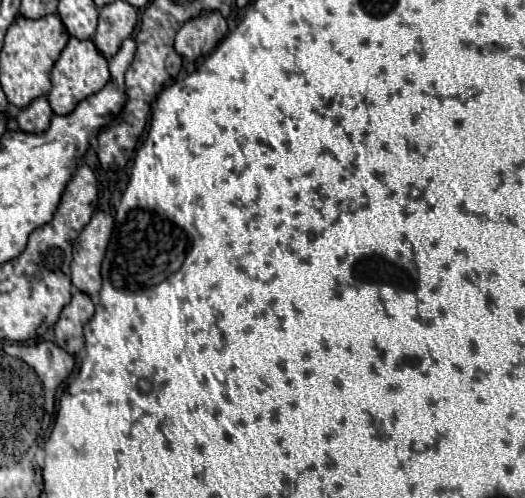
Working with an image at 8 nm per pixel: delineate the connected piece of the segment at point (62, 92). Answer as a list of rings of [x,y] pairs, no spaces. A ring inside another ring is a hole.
[[[70,38],[66,48],[62,50],[58,62],[52,68],[52,92],[48,94],[50,108],[54,114],[70,114],[80,100],[98,92],[110,80],[108,60],[96,50],[92,40],[76,40]]]

